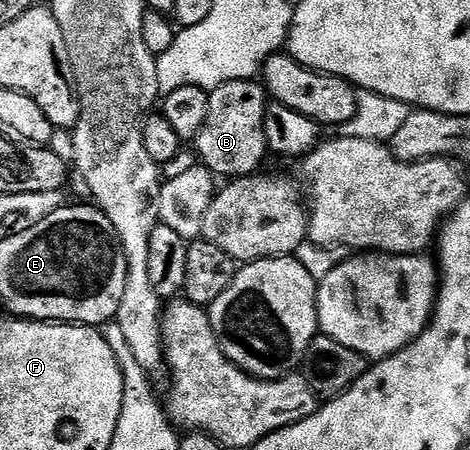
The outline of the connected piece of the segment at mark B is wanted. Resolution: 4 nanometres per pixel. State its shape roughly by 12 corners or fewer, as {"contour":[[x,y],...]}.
{"contour":[[257,79],[212,90],[200,164],[218,178],[254,176],[267,158]]}

